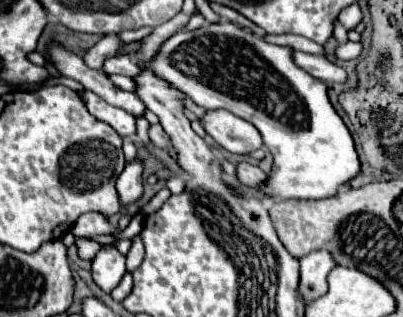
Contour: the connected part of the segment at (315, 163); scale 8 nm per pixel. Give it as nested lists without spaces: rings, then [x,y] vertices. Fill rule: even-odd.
[[[216,22],[202,26],[198,30],[184,30],[174,34],[168,42],[164,42],[158,58],[150,62],[152,70],[160,74],[160,78],[172,82],[178,90],[188,94],[198,106],[206,110],[228,110],[250,124],[258,128],[262,134],[264,146],[274,156],[274,166],[268,174],[268,178],[258,186],[244,186],[240,182],[230,182],[230,186],[244,198],[270,198],[270,200],[318,200],[328,198],[338,192],[342,184],[346,184],[350,178],[354,178],[360,172],[358,154],[354,150],[352,136],[330,104],[328,98],[328,86],[310,76],[304,68],[300,68],[294,58],[294,50],[290,46],[278,46],[270,44],[264,38],[248,32],[248,28],[242,28],[234,22]]]

